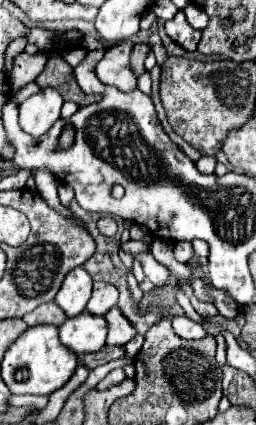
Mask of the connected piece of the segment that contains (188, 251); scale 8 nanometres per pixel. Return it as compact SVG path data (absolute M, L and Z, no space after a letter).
M177 242L174 245L174 256L181 263L188 262L194 256L193 246L191 242Z

